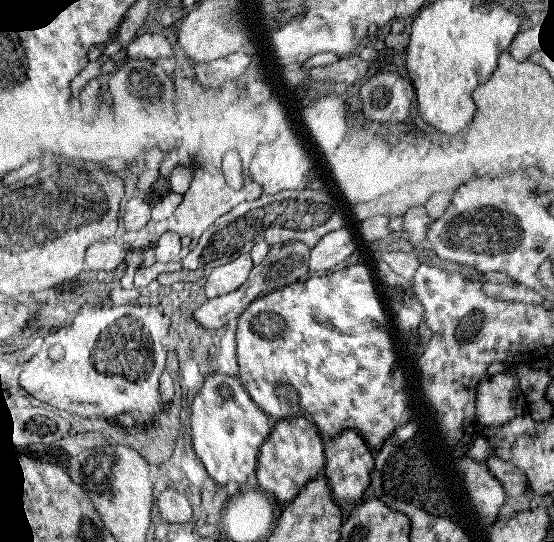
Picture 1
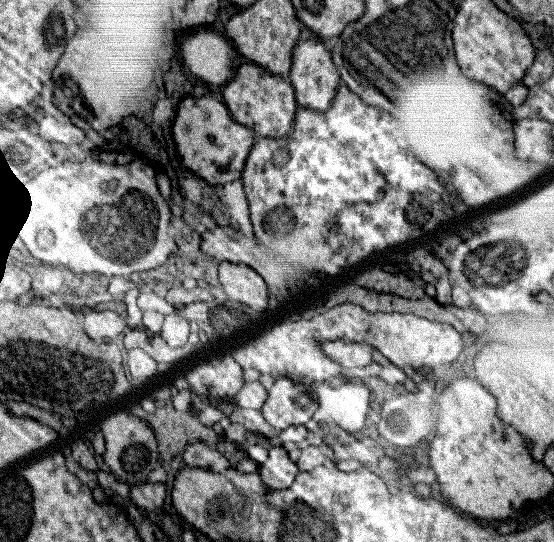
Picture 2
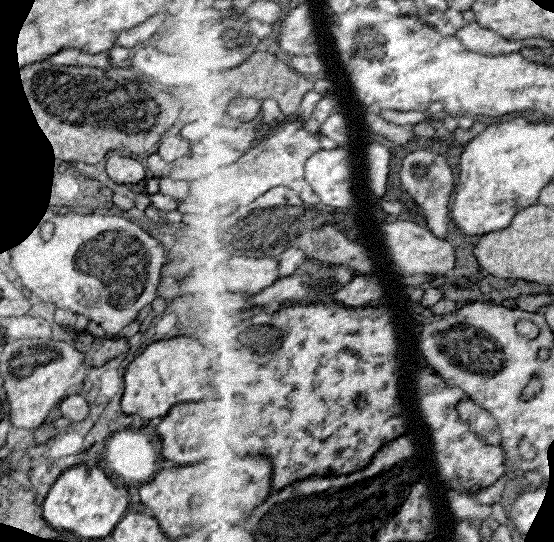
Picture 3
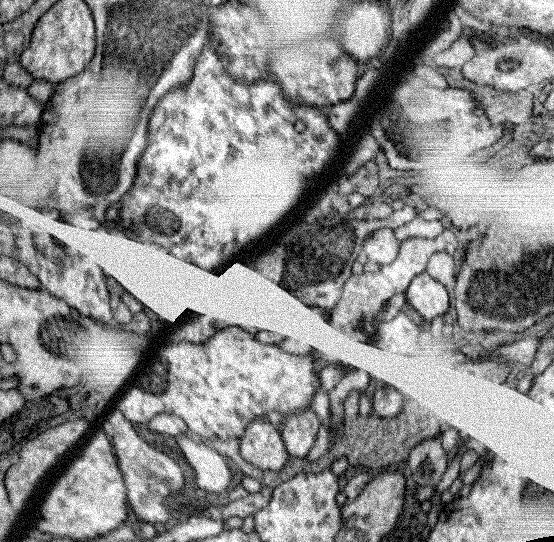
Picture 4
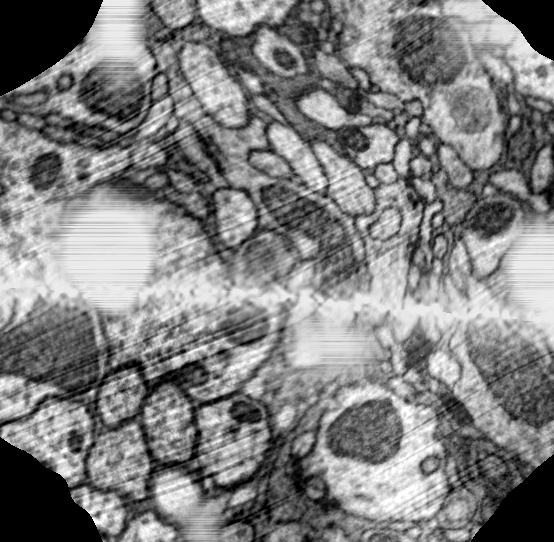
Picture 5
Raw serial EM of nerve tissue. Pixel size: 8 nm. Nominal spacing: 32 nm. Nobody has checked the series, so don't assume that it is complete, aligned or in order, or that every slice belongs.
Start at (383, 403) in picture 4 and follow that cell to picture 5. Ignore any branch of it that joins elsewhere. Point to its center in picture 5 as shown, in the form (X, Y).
(440, 245)

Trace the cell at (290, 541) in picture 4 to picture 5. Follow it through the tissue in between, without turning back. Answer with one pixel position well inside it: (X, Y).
(413, 107)

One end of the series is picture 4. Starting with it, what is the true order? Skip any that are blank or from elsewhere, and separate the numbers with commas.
4, 3, 2, 1, 5

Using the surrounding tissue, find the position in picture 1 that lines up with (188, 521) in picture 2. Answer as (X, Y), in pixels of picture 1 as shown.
(191, 14)

